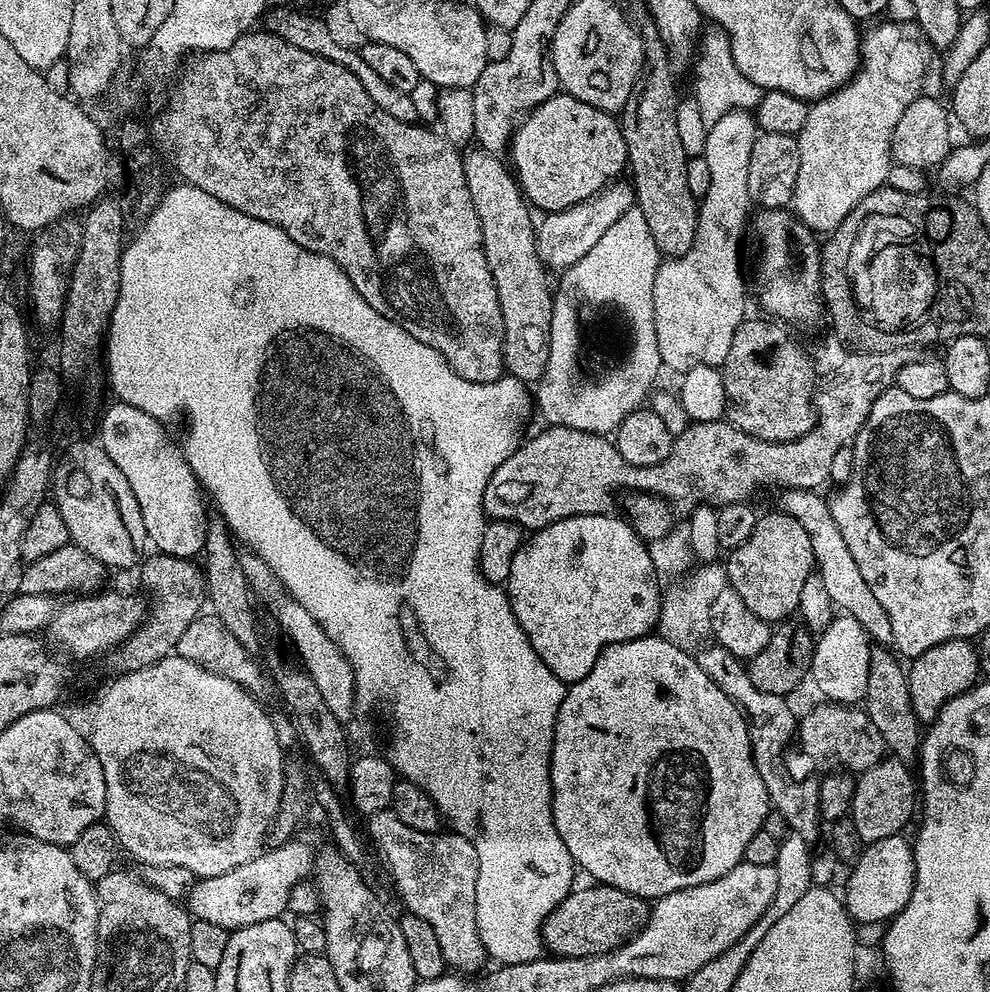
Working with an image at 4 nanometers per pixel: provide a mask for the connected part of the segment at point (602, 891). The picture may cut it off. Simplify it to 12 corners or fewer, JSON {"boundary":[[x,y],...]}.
{"boundary":[[599,882],[568,896],[540,937],[554,956],[621,948],[649,901]]}

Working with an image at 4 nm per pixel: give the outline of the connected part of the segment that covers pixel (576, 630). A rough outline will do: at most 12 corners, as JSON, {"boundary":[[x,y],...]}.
{"boundary":[[627,519],[535,529],[510,562],[516,626],[566,686],[657,627]]}

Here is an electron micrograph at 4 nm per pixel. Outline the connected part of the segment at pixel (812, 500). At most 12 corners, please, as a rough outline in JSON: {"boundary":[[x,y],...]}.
{"boundary":[[783,493],[810,534],[830,602],[873,641],[892,644],[890,618],[854,562],[829,501]]}

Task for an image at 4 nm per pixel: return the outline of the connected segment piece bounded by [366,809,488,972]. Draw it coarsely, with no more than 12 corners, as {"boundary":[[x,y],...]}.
{"boundary":[[367,817],[405,911],[480,969],[475,841]]}

